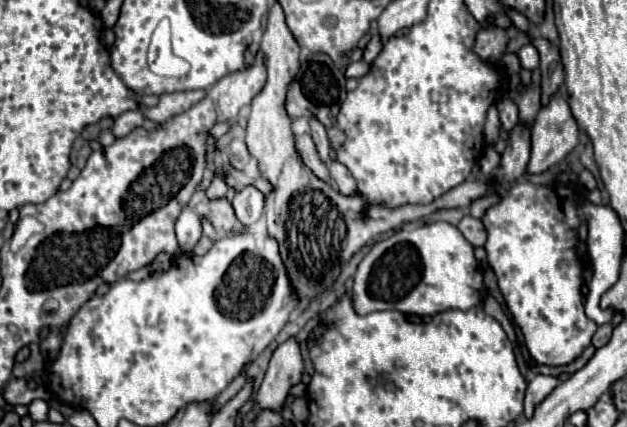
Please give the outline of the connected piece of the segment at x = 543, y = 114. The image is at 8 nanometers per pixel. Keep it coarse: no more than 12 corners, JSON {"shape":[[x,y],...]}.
{"shape":[[564,89],[532,125],[528,173],[544,173],[578,145]]}

